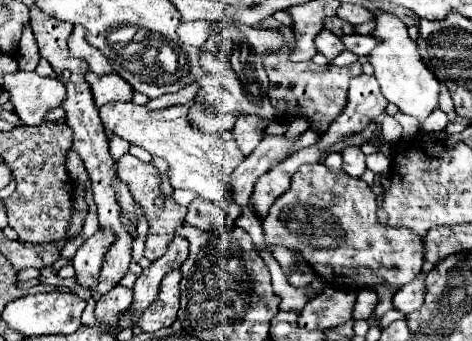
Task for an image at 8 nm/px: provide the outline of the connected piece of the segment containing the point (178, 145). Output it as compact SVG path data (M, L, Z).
M111 102L101 110L103 126L127 140L129 144L143 146L147 152L167 160L171 168L171 186L193 190L203 200L223 200L233 202L231 190L231 172L236 159L241 158L241 150L235 142L231 130L221 134L203 134L197 126L191 124L187 116L187 106L171 106L163 110L147 110L133 102Z

